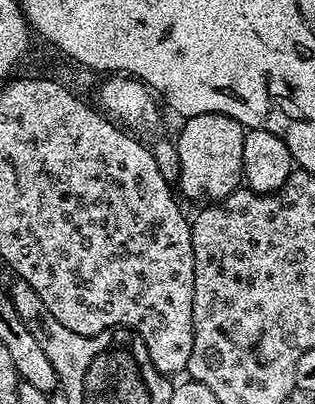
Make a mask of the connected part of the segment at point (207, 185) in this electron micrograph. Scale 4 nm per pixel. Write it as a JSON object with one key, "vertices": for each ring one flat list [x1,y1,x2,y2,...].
{"vertices":[[203,113,187,118,183,122,180,134,174,137,176,154,180,160,178,170,178,189,199,203,215,203,230,194,241,184,244,168,242,167,242,143,245,128,234,119,221,113]]}

